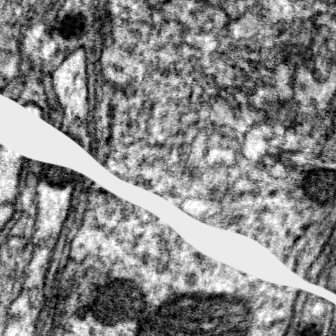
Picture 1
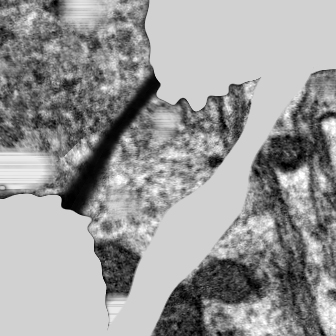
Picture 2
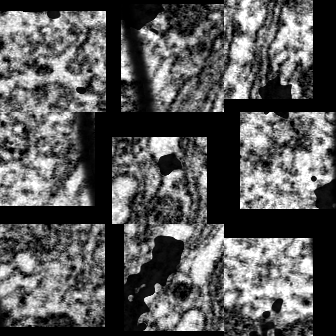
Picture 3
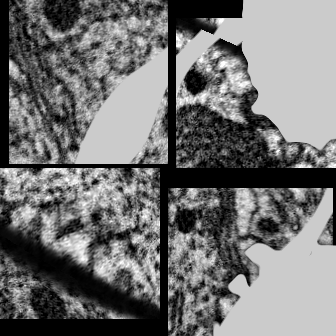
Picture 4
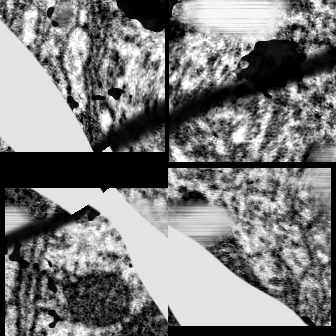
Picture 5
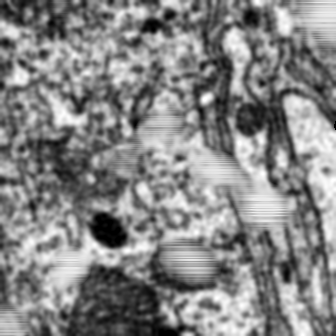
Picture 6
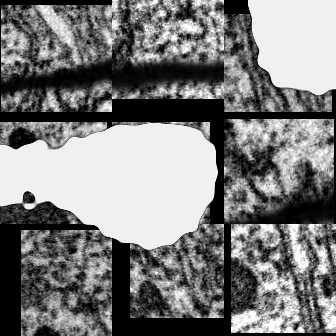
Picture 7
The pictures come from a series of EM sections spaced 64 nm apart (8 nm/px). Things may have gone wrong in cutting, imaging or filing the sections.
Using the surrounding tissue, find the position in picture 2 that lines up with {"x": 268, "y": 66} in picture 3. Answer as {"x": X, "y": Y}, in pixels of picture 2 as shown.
{"x": 292, "y": 269}

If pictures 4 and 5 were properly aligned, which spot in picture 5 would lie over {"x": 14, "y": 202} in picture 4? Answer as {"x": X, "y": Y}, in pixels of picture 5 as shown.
{"x": 319, "y": 21}

